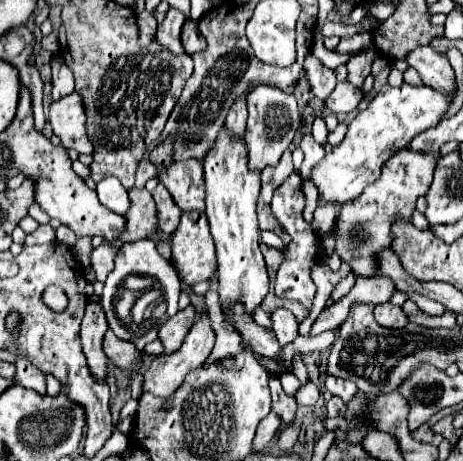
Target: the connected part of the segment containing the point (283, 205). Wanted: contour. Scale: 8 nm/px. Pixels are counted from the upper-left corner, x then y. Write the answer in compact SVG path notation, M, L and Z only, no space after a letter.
M292 173L285 181L285 184L275 190L275 196L271 200L271 210L273 210L275 218L285 228L285 232L291 236L291 242L283 250L283 264L277 270L275 294L277 296L303 296L303 306L307 306L311 310L313 300L315 300L315 292L317 292L317 286L311 278L311 268L321 258L319 258L319 238L317 238L311 222L307 222L303 218L305 196L300 188L301 181L298 173Z

